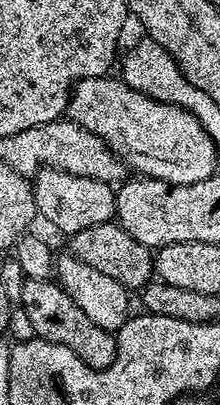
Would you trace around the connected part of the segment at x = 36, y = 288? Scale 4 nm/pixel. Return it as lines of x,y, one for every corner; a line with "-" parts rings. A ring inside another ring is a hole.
27,279
23,281
22,307
32,321
35,336
72,349
88,366
103,371
116,361
116,345
118,340
115,332
105,331
84,313
76,301
60,287
57,282
48,279

